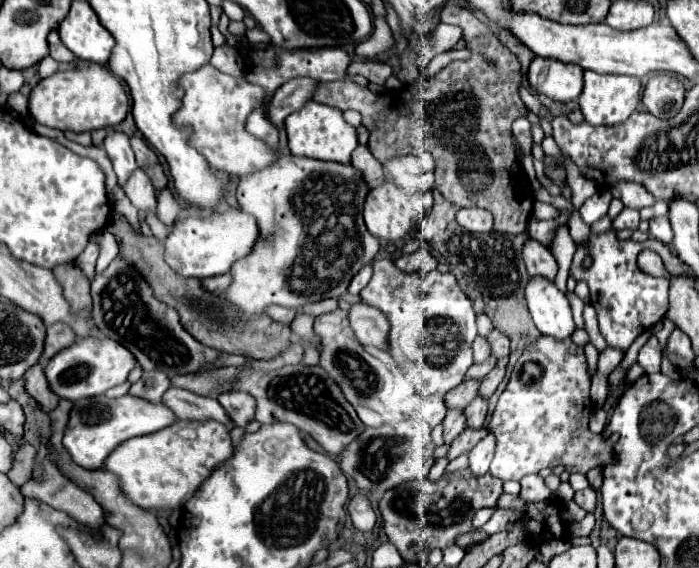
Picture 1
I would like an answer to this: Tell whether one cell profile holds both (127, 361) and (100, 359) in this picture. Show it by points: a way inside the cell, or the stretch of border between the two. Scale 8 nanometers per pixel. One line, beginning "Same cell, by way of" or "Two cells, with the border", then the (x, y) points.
Same cell, by way of (117, 354)

